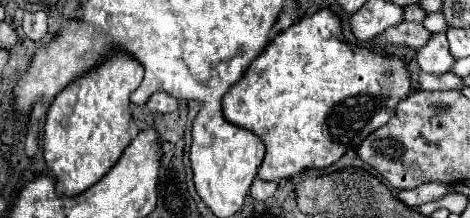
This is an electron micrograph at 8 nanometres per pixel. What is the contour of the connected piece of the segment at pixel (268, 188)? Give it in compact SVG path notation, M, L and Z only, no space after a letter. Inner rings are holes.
M256 178L254 184L252 184L252 188L250 188L250 196L254 200L266 200L266 198L270 198L276 192L276 188L278 188L276 182L266 182L266 180Z

